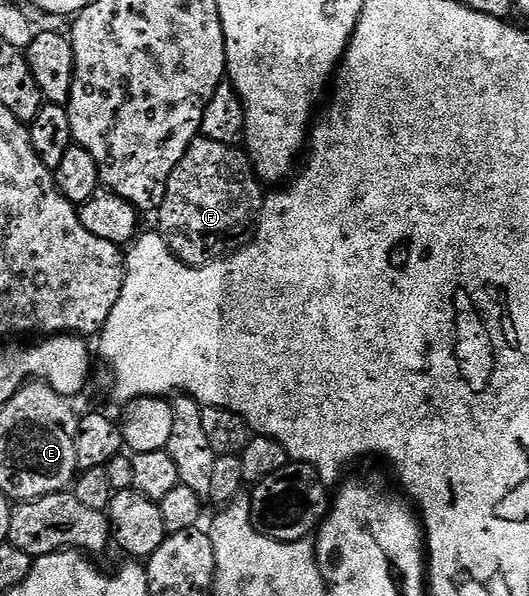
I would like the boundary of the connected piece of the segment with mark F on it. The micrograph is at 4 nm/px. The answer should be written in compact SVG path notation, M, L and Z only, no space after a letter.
M199 136L187 148L183 160L175 164L175 172L171 172L167 180L163 204L155 211L155 218L161 225L160 233L185 265L206 266L208 262L226 257L252 243L257 224L261 220L261 211L265 209L267 191L264 188L266 189L257 173L257 167L253 165L252 157L240 145L228 146Z

